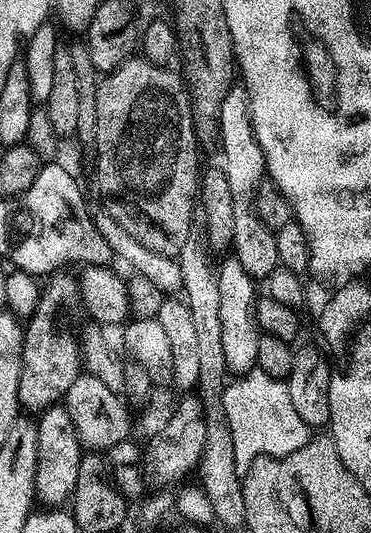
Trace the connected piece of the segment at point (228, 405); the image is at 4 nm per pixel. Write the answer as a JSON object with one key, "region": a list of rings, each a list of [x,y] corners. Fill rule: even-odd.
{"region":[[[259,368],[233,381],[222,390],[221,406],[228,430],[231,431],[238,464],[247,465],[257,456],[286,457],[306,445],[311,436],[311,427],[303,423],[292,406],[290,389],[285,381],[277,380]]]}

